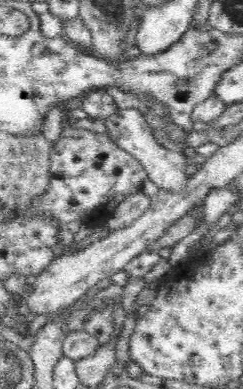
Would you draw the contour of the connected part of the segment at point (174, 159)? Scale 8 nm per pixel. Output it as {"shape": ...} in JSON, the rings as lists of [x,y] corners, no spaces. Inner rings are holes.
{"shape":[[[123,108],[117,110],[111,116],[105,119],[107,126],[107,133],[120,147],[127,150],[127,152],[135,155],[145,172],[147,172],[148,178],[156,185],[167,190],[177,192],[181,188],[185,188],[187,184],[187,175],[185,169],[187,166],[185,155],[183,152],[171,151],[165,149],[165,147],[159,145],[157,140],[153,137],[153,129],[145,121],[143,113],[138,109]]]}

